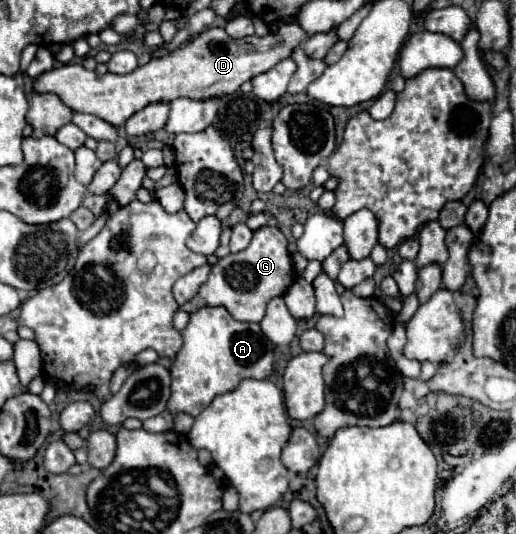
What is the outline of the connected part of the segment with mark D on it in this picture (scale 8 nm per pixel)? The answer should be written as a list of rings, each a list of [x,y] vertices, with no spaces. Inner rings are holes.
[[[295,17],[279,21],[277,31],[263,37],[253,35],[245,39],[233,39],[225,33],[225,29],[211,27],[197,35],[193,41],[187,41],[179,49],[167,53],[165,57],[151,59],[147,65],[137,67],[135,71],[125,75],[97,75],[95,71],[89,71],[79,63],[55,67],[47,73],[41,73],[33,81],[33,93],[55,93],[73,111],[91,113],[111,125],[123,125],[135,111],[155,101],[173,101],[177,97],[207,99],[229,95],[237,91],[241,83],[275,67],[279,61],[283,61],[283,57],[291,57],[291,53],[303,39],[307,39],[307,33]],[[243,41],[253,43],[253,49],[241,49],[239,45]]]

